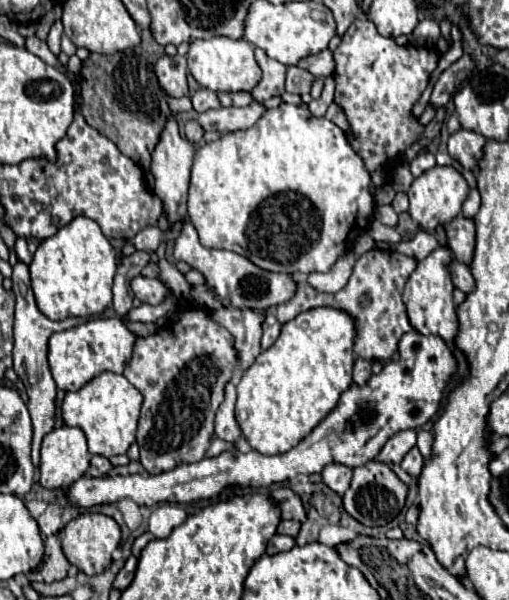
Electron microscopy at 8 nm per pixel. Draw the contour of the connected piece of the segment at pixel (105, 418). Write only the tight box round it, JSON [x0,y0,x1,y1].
[62,373,142,457]

